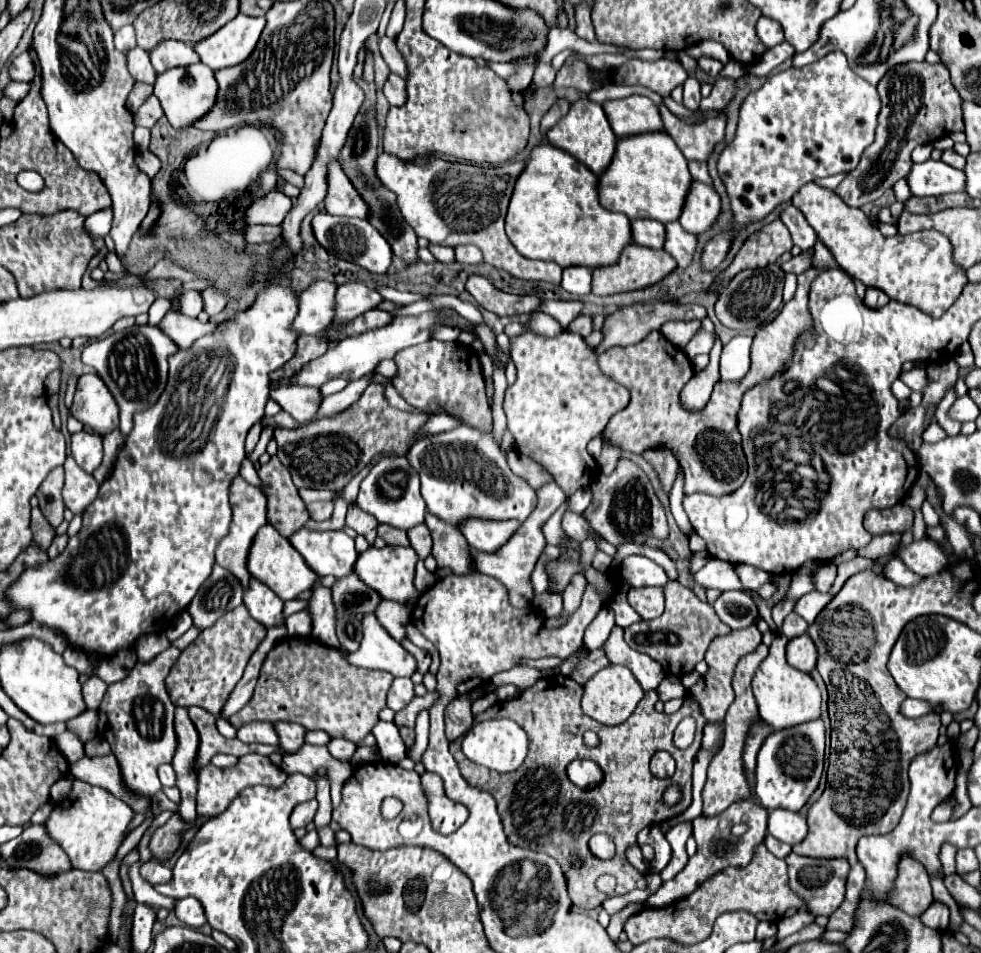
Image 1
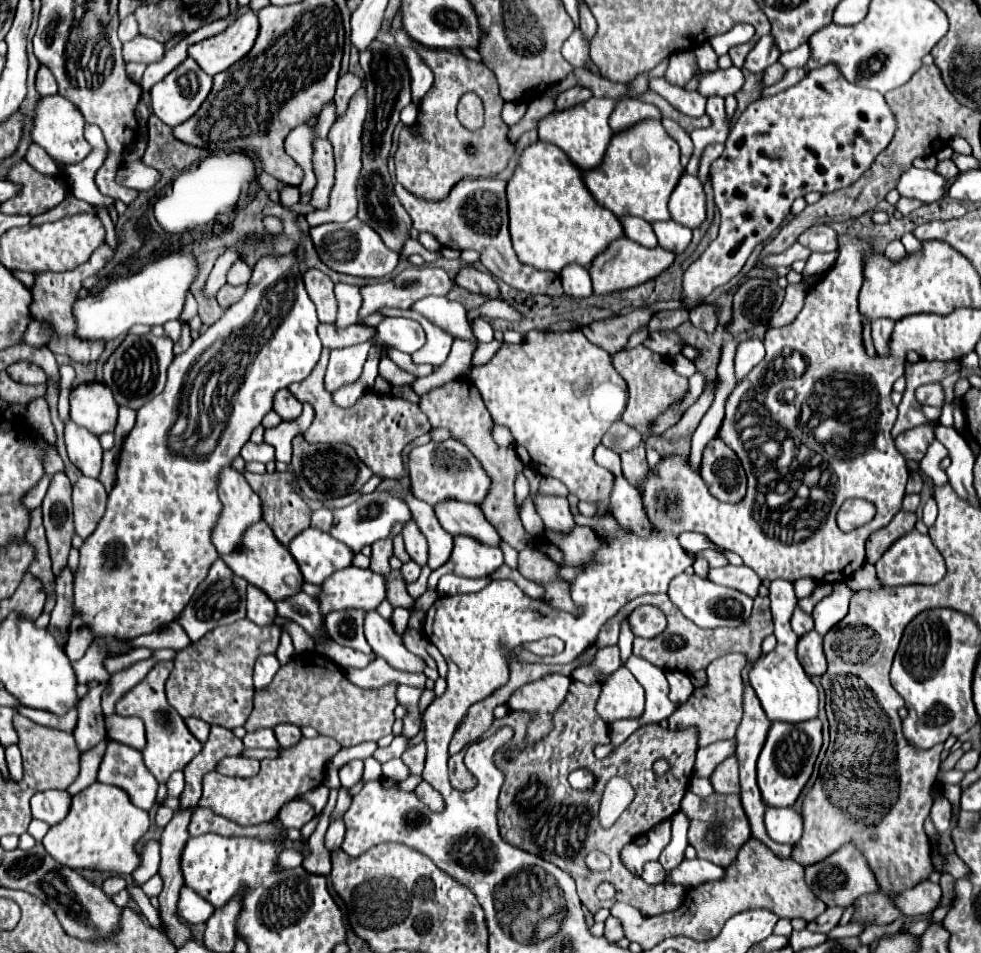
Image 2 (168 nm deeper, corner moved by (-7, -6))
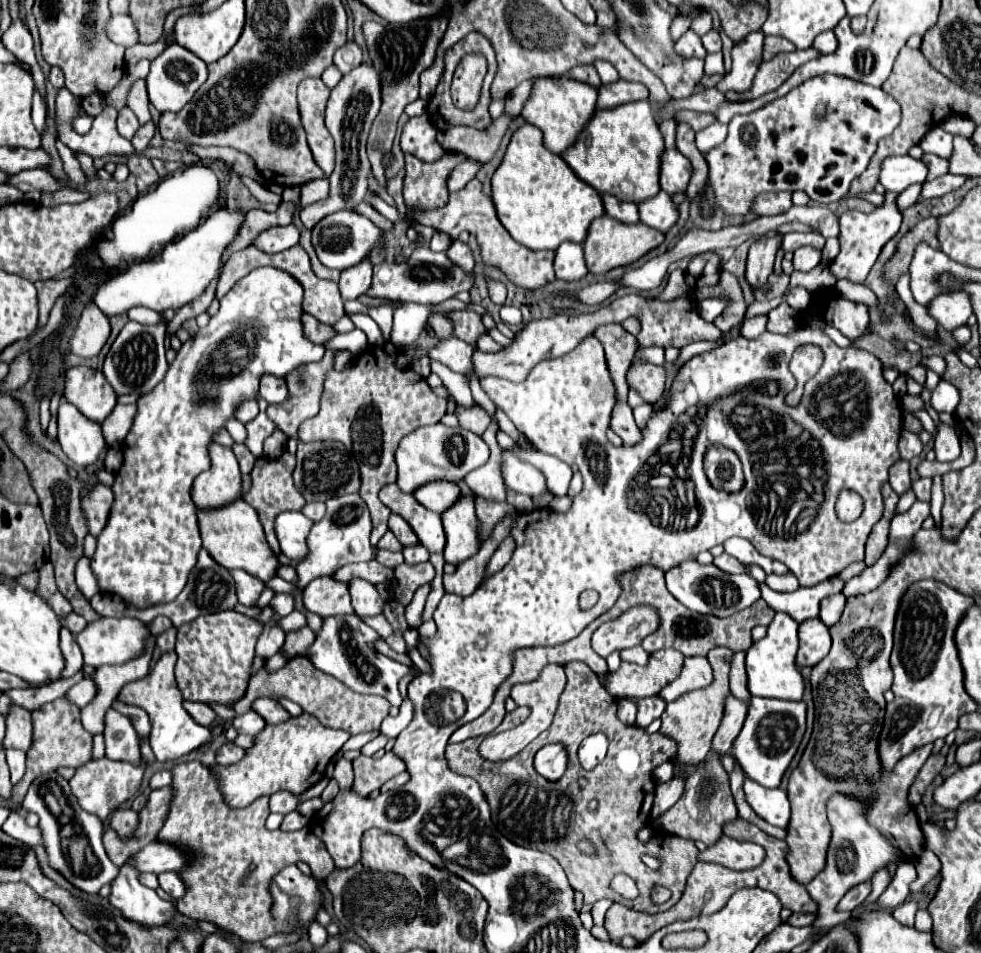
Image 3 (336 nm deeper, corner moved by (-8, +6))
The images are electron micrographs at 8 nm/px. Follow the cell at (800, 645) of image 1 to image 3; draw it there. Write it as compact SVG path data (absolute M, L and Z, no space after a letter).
M808 619L800 623L798 637L800 637L800 649L796 657L798 667L806 667L806 665L814 667L828 655L830 633L828 633L828 627L820 619Z

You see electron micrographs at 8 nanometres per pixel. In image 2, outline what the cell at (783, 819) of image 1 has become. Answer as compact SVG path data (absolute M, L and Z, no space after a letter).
M765 807L765 829L767 835L777 843L789 843L795 845L801 839L803 833L803 821L797 811L783 809L783 807Z

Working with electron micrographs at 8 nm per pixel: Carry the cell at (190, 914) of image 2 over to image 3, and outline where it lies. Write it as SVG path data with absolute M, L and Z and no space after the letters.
M160 873L160 875L158 875L158 881L160 881L160 887L162 887L168 895L174 897L174 901L182 899L182 897L186 895L186 891L188 891L184 879L182 879L178 873Z

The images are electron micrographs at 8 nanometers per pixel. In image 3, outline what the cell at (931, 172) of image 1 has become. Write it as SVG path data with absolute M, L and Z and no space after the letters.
M910 155L888 157L880 173L880 183L886 187L886 191L902 193L912 183L924 183L926 175L928 167L922 163L922 159L914 159Z

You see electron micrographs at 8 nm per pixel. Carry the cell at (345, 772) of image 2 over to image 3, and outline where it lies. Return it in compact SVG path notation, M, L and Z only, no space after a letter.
M338 759L336 761L336 769L334 769L334 779L340 783L340 789L348 789L352 787L352 781L354 781L354 767L352 767L352 761L348 759Z

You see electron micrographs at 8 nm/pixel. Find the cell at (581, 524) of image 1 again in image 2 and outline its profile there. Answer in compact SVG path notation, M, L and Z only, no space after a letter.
M537 491L535 495L531 495L531 499L535 503L535 511L539 511L539 517L545 523L545 529L551 529L551 531L567 531L567 529L571 529L575 525L565 497L541 495Z

